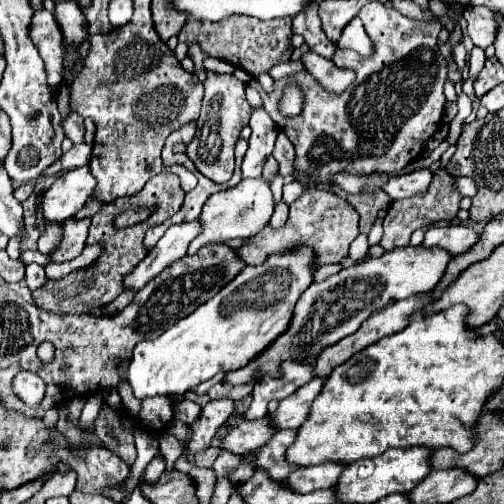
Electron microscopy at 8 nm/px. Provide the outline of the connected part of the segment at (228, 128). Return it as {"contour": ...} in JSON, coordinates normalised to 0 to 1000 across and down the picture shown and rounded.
{"contour":[[[413,139],[405,159],[405,198],[401,222],[389,238],[393,254],[385,278],[373,290],[353,290],[357,302],[369,302],[389,333],[417,353],[421,361],[452,361],[464,341],[464,286],[484,250],[492,250],[500,230],[500,214],[488,198],[488,167],[472,159],[464,147],[433,147]]]}

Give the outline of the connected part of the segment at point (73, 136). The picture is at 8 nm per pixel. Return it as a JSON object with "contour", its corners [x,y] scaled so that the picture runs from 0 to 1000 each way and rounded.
{"contour":[[[139,218],[139,226],[123,238],[123,254],[131,274],[139,274],[147,286],[163,286],[163,230],[147,218]]]}

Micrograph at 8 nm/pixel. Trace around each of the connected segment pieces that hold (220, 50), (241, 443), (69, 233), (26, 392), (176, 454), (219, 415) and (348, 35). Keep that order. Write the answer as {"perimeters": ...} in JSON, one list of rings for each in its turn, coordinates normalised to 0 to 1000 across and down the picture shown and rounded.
{"perimeters":[[[[452,32],[433,44],[409,44],[409,40],[381,40],[373,36],[353,67],[353,91],[349,111],[361,119],[369,111],[369,99],[381,83],[393,83],[397,95],[425,115],[448,119],[480,139],[488,139],[500,151],[528,147],[540,131],[556,123],[571,123],[583,95],[579,95],[579,36],[544,36],[544,40],[512,40],[500,32]]],[[[532,825],[516,833],[484,833],[456,853],[456,861],[440,873],[440,893],[456,893],[464,901],[484,901],[492,893],[520,889],[548,861],[548,845],[532,833]]],[[[135,433],[119,448],[123,448],[123,460],[127,460],[123,476],[111,488],[111,496],[99,504],[107,520],[131,520],[139,512],[151,512],[167,496],[179,433],[167,433],[167,437]]],[[[36,738],[24,754],[28,782],[60,810],[75,810],[91,782],[91,758],[67,738]]],[[[319,865],[315,873],[315,889],[329,915],[327,937],[337,937],[345,931],[349,913],[361,903],[361,877],[347,865]]],[[[452,790],[417,794],[401,810],[401,821],[397,821],[393,837],[381,841],[385,865],[381,865],[377,881],[373,881],[373,889],[381,897],[413,893],[421,869],[429,865],[429,857],[437,853],[437,845],[448,841],[448,833],[460,825],[460,817],[464,817],[464,798],[460,794],[452,794]]],[[[704,34],[687,52],[669,83],[669,91],[677,97],[698,95],[718,111],[738,111],[742,107],[742,87],[730,75],[718,42],[712,34]]]]}

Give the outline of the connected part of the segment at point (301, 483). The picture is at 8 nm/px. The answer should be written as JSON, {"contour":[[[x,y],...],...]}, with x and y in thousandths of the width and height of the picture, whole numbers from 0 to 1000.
{"contour":[[[647,917],[631,925],[603,925],[591,937],[579,937],[567,952],[571,968],[583,968],[587,976],[619,976],[619,972],[639,972],[639,968],[659,968],[671,956],[671,944],[687,933],[690,921],[675,917]]]}

